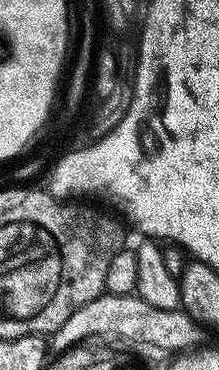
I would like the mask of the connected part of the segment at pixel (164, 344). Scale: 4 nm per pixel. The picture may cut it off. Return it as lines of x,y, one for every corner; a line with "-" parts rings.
102,293
99,297
89,300
61,328
50,335
49,346
52,351
62,352
86,343
89,338
120,338
123,342
140,342
139,346
145,348
154,343
161,352
166,350
179,350
175,352
187,352
199,338
200,329
196,322
182,308
178,310
166,310
165,308
153,308
153,304
145,304
135,294
109,294

